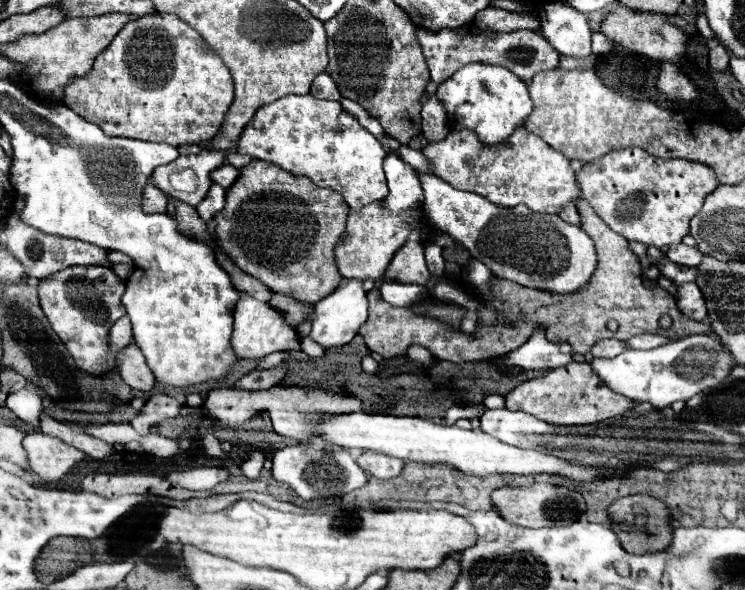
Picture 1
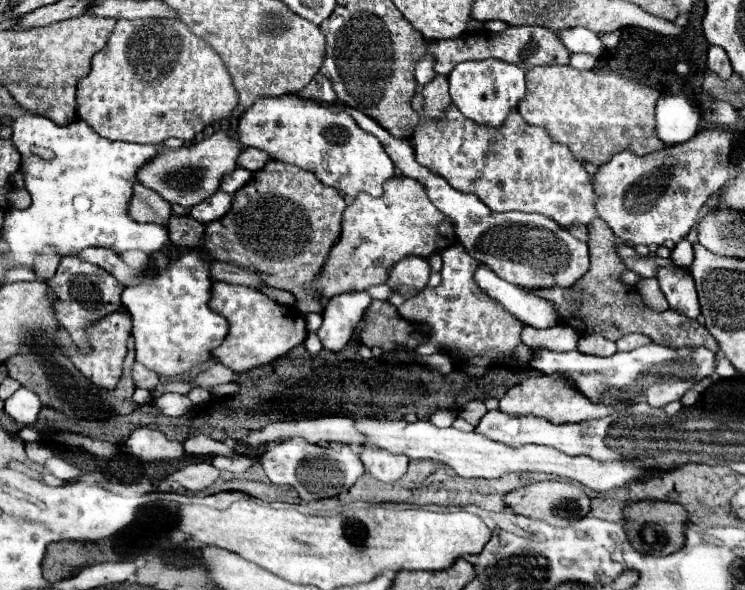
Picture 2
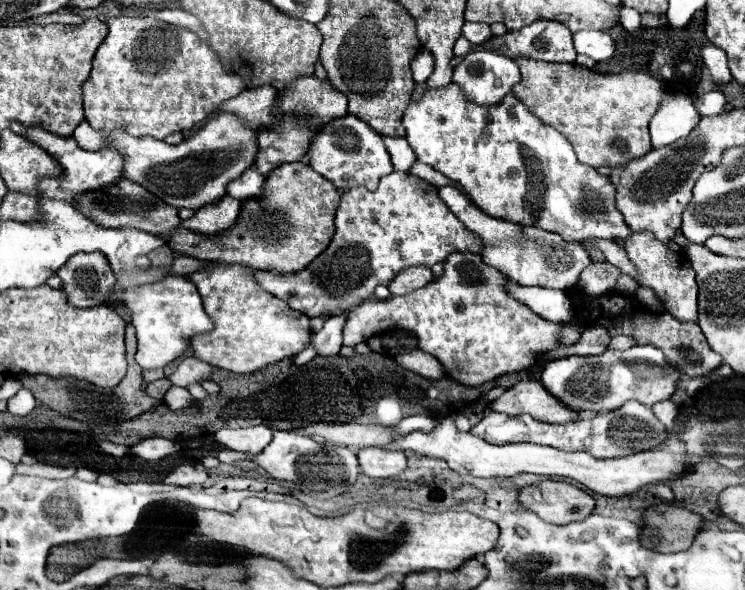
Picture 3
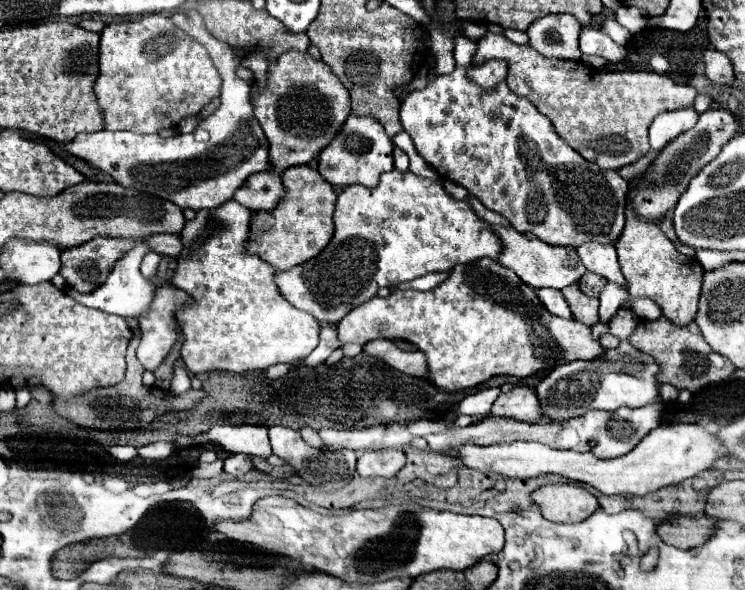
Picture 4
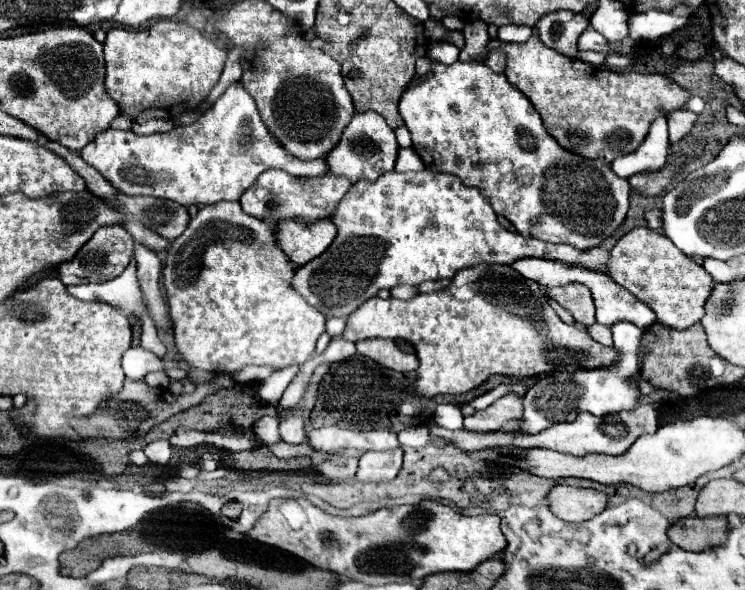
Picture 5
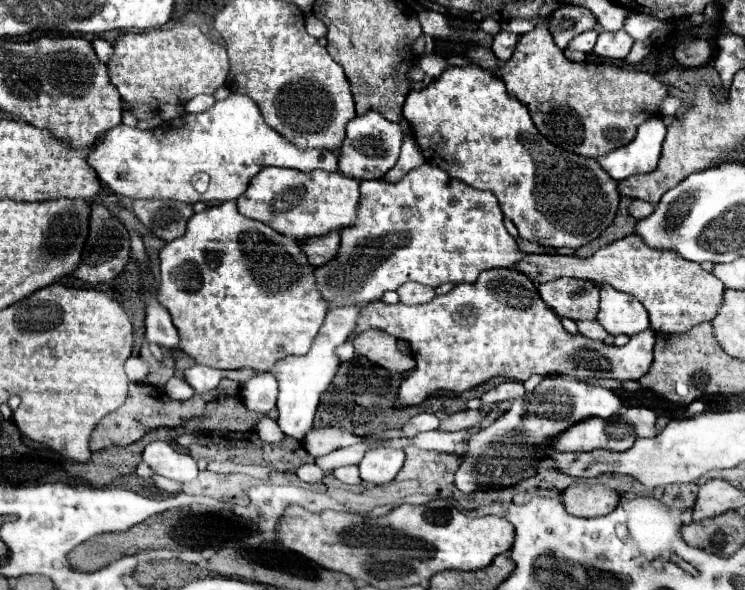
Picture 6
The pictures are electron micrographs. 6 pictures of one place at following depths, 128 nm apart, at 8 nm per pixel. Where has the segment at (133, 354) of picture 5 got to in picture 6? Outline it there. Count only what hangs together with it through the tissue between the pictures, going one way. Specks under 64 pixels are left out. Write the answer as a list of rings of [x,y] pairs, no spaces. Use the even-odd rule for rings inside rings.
[[[130,356],[126,360],[126,374],[132,382],[140,382],[144,376],[146,376],[146,368],[144,364],[140,362],[140,356]]]

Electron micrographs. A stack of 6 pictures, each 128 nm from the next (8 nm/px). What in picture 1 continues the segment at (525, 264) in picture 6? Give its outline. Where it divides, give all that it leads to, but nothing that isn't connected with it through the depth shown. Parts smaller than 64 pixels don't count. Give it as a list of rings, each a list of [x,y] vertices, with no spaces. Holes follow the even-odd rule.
[[[694,282],[688,284],[678,284],[676,292],[674,292],[676,304],[680,308],[680,312],[684,312],[688,318],[692,320],[704,320],[706,318],[706,306],[704,306],[704,298],[700,288]]]

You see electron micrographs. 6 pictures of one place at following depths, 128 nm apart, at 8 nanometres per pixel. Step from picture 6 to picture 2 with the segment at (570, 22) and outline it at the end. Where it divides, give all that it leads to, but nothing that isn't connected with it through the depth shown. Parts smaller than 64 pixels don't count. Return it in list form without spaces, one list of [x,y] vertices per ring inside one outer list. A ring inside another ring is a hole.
[[[510,26],[500,34],[480,30],[480,32],[464,32],[458,40],[440,40],[440,42],[428,42],[428,52],[434,56],[434,70],[438,74],[448,76],[452,68],[464,60],[484,60],[484,58],[498,58],[510,64],[516,64],[522,70],[534,68],[534,66],[550,66],[550,64],[568,64],[570,52],[560,44],[560,38],[556,32],[544,26]]]

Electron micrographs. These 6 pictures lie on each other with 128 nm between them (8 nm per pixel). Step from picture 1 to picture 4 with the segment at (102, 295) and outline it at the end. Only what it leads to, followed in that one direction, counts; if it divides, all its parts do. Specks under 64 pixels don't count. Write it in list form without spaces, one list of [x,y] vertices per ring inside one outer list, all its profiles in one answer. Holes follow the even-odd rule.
[[[96,236],[92,242],[62,252],[62,268],[66,284],[78,292],[92,292],[112,272],[112,264],[124,256],[136,240],[120,236]]]

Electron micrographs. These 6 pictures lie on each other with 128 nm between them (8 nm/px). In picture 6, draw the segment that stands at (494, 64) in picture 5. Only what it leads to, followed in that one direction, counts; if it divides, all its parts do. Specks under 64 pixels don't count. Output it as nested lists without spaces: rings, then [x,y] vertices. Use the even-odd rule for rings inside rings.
[[[498,32],[494,36],[494,44],[492,44],[492,52],[496,54],[498,62],[506,62],[512,56],[516,44],[518,44],[518,36],[514,36],[510,32]]]

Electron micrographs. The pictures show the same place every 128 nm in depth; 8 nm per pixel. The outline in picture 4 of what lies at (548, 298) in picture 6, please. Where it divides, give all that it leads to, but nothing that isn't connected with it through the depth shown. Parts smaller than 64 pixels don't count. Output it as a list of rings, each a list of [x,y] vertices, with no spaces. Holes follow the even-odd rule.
[[[572,284],[572,286],[566,286],[560,290],[564,300],[568,302],[570,310],[572,310],[572,316],[580,322],[584,322],[586,326],[594,326],[598,320],[598,300],[596,298],[590,298],[586,296],[578,284]]]

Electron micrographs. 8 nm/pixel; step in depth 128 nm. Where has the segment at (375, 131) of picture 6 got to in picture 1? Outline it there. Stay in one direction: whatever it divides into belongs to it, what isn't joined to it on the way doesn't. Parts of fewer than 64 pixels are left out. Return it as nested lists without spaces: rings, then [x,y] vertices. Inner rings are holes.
[[[290,94],[264,104],[244,128],[238,140],[238,152],[272,162],[292,174],[308,176],[318,186],[340,192],[354,210],[388,196],[382,168],[388,152],[340,106],[340,102],[318,100],[312,94]]]

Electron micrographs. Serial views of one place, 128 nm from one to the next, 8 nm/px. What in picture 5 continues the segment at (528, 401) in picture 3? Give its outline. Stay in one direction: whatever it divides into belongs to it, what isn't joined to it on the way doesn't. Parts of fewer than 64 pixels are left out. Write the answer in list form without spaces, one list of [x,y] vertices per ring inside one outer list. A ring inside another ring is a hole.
[[[508,394],[496,400],[486,410],[476,410],[472,416],[464,418],[464,430],[468,432],[498,432],[508,422],[522,416],[522,398],[518,394]]]

